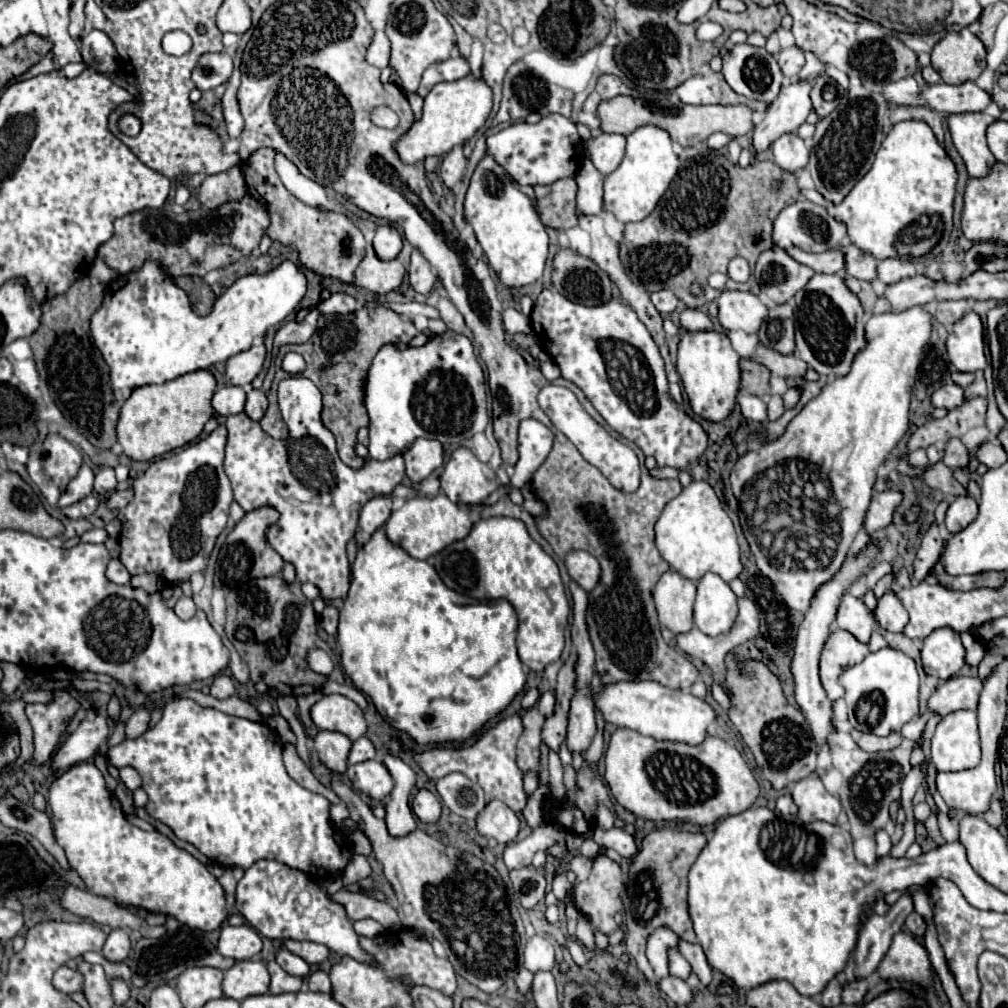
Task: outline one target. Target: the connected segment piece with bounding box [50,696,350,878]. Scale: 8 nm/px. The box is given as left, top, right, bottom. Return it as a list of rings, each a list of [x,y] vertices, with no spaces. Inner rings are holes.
[[[180,696],[166,702],[162,720],[152,730],[116,746],[108,746],[106,718],[96,716],[94,720],[80,722],[78,730],[58,746],[50,768],[52,772],[66,770],[78,762],[90,760],[96,752],[114,768],[136,768],[142,776],[142,790],[148,794],[146,812],[168,824],[180,840],[194,844],[204,856],[222,868],[238,866],[246,870],[256,860],[276,858],[312,878],[320,872],[342,872],[350,854],[344,854],[342,842],[340,846],[336,842],[336,830],[330,822],[330,802],[322,794],[302,788],[288,776],[282,750],[283,745],[276,734],[262,722],[250,722],[214,708],[202,708],[192,698]]]

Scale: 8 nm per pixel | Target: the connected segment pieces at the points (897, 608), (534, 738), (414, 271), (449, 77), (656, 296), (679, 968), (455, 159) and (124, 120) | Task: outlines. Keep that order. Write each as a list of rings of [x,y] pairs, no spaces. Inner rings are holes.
[[[888,590],[888,592],[878,600],[876,620],[878,620],[880,628],[884,628],[884,630],[888,630],[888,632],[902,632],[904,626],[908,624],[908,614],[906,614],[902,602],[894,596],[894,592]]]
[[[532,706],[522,716],[524,732],[518,740],[518,768],[528,774],[534,772],[540,782],[540,752],[538,752],[538,708]]]
[[[418,250],[412,252],[412,264],[410,264],[408,276],[410,276],[412,288],[420,294],[428,294],[436,284],[436,276],[430,268],[430,262]]]
[[[462,56],[448,58],[446,62],[438,62],[438,64],[430,66],[424,72],[418,94],[424,98],[432,90],[434,84],[438,84],[438,82],[454,82],[454,80],[460,80],[460,78],[464,78],[468,74],[470,74],[470,66]]]
[[[670,290],[654,292],[650,298],[652,298],[656,310],[658,310],[660,314],[664,314],[664,316],[666,316],[666,314],[672,314],[672,312],[678,308],[678,298],[676,298]]]
[[[672,948],[668,952],[668,964],[670,964],[668,966],[670,974],[676,974],[680,978],[688,978],[690,976],[690,964],[684,960],[684,956],[676,948]]]
[[[454,146],[440,162],[440,178],[442,182],[452,188],[466,170],[466,156],[462,154],[462,146]]]
[[[126,114],[126,116],[120,118],[120,130],[122,130],[124,134],[134,136],[134,134],[138,134],[140,124],[134,124],[134,116],[132,116],[132,114]]]

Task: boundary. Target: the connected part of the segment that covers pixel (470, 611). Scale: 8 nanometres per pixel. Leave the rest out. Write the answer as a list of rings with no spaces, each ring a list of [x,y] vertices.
[[[378,528],[372,538],[358,550],[356,560],[352,564],[352,580],[350,580],[350,590],[344,600],[344,606],[340,610],[340,620],[338,620],[338,646],[340,646],[340,656],[342,656],[342,666],[344,672],[350,676],[352,684],[370,696],[374,702],[378,714],[390,722],[390,726],[398,732],[408,734],[418,746],[428,746],[428,744],[444,744],[444,742],[464,742],[472,738],[480,728],[498,716],[506,706],[514,700],[518,692],[524,690],[526,684],[526,674],[522,672],[522,662],[516,654],[516,630],[518,630],[518,618],[514,608],[506,600],[492,600],[492,602],[480,602],[480,604],[468,604],[468,606],[456,606],[452,604],[452,594],[444,588],[444,582],[438,578],[436,570],[424,562],[408,556],[404,548],[398,544],[392,544],[386,538],[384,528]]]

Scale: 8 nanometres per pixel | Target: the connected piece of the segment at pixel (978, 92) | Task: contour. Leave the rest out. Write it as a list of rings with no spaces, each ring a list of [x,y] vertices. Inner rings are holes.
[[[940,82],[938,86],[922,88],[920,96],[926,104],[936,112],[946,114],[966,114],[966,112],[980,112],[990,104],[990,94],[978,88],[974,82],[964,82],[960,86],[950,86]]]

